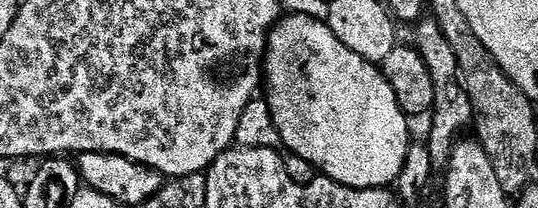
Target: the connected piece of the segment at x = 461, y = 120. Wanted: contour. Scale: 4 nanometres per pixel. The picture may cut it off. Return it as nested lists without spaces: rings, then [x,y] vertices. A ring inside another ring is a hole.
[[[422,18],[412,28],[412,31],[411,46],[414,51],[419,53],[419,57],[423,57],[423,65],[427,65],[427,73],[431,73],[431,85],[435,85],[435,97],[431,112],[433,124],[429,127],[427,146],[434,164],[440,165],[448,160],[455,144],[462,138],[461,130],[473,123],[473,110],[463,84],[457,79],[455,55],[451,53],[451,47],[447,45],[446,38],[443,37],[436,19]]]

